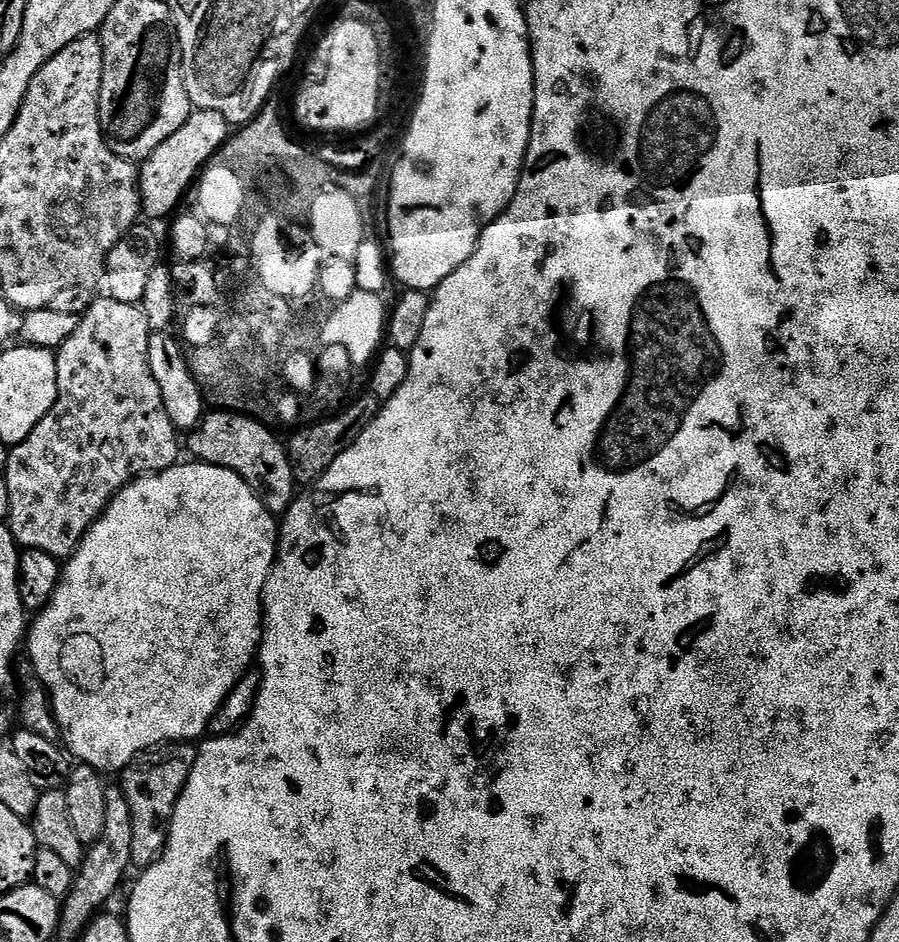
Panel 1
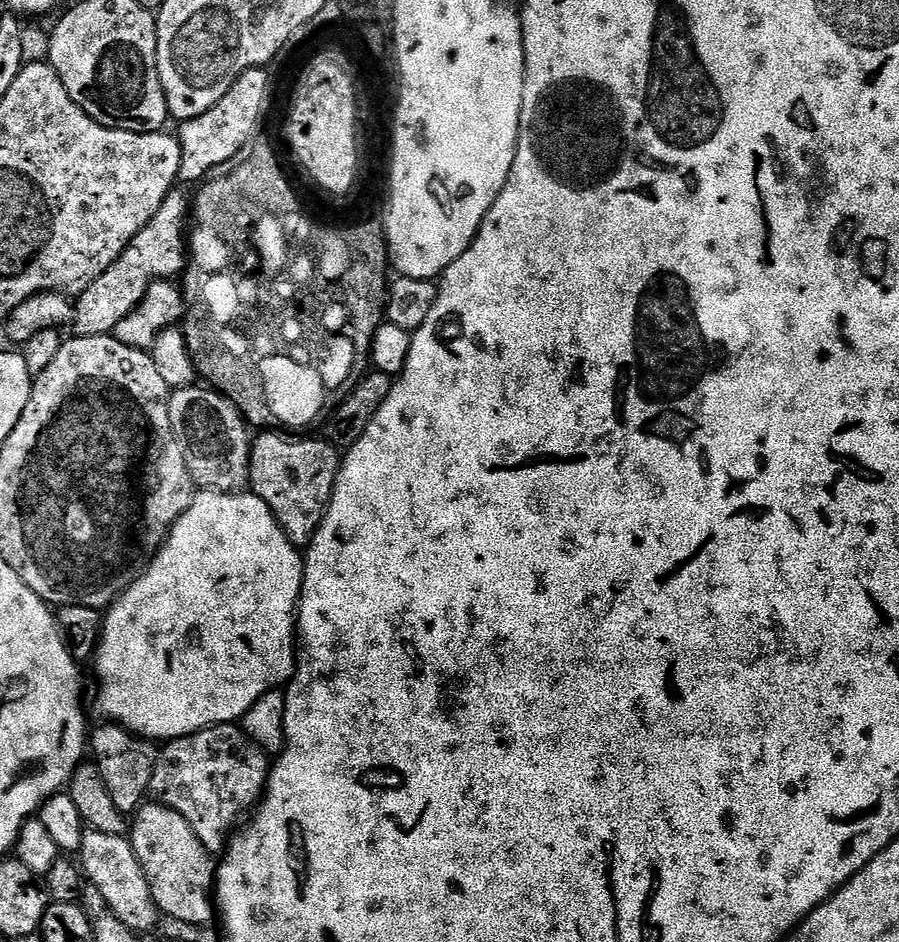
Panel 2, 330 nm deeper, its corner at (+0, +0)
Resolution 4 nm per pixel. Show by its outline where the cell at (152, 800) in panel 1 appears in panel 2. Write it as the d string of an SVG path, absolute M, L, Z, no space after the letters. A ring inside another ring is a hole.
M145 802L130 820L132 849L150 882L156 907L177 925L194 923L211 925L214 920L214 885L218 867L213 853L202 846L198 834L178 814L159 802Z

